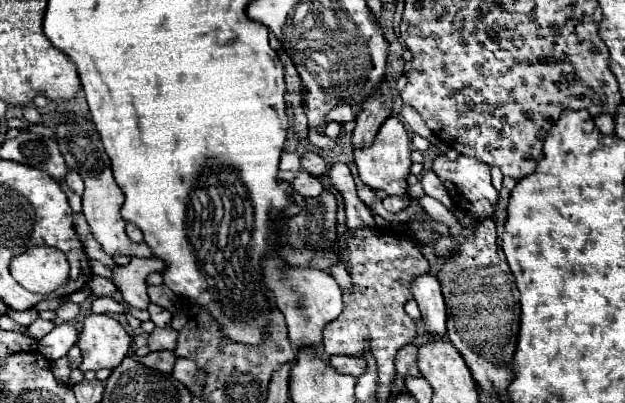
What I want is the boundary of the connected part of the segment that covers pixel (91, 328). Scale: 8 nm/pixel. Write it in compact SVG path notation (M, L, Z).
M91 313L83 323L77 345L83 353L83 363L79 365L83 373L89 369L115 369L129 353L131 337L113 317Z

